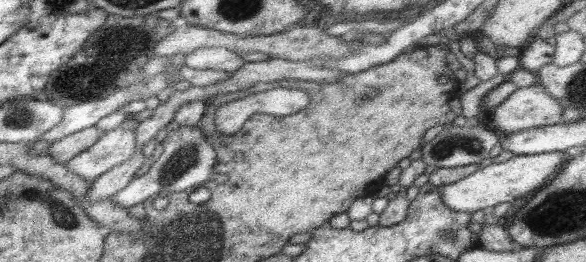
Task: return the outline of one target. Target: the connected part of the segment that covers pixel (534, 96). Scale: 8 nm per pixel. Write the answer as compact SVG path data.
M540 84L511 91L493 110L490 119L499 133L511 135L535 126L557 124L562 106Z

